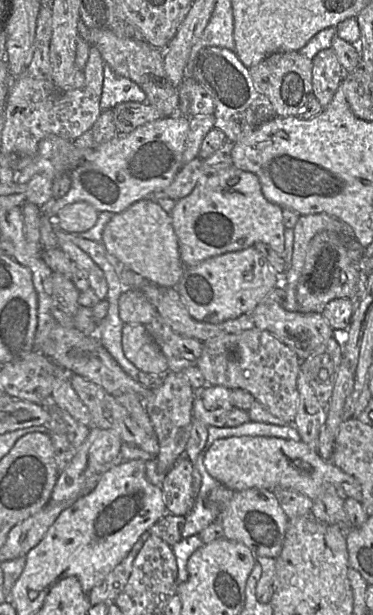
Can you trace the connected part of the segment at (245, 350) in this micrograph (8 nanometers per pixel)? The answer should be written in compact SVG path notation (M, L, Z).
M254 328L205 341L197 366L203 374L206 384L246 390L272 415L292 424L297 412L297 378L301 370L301 363L302 360L298 355L270 332Z

